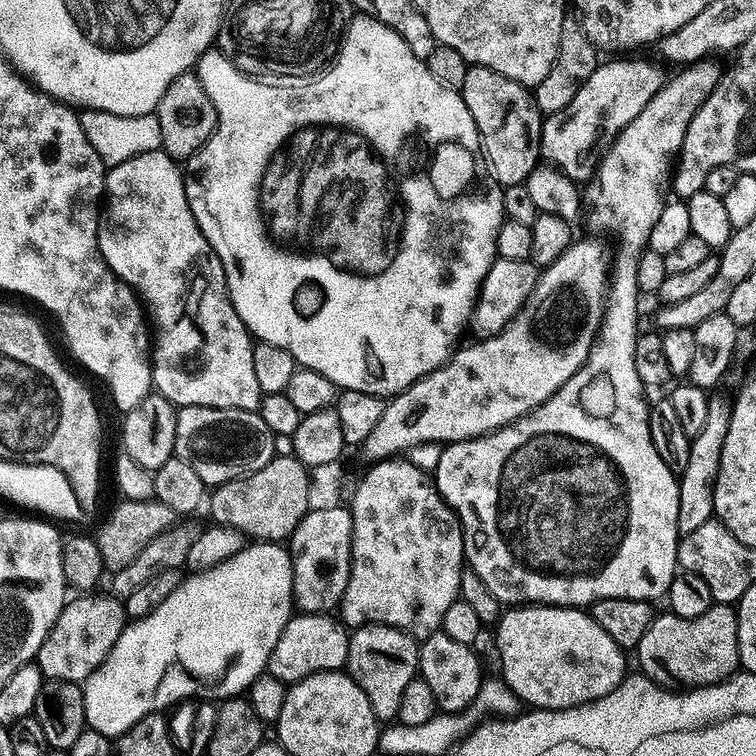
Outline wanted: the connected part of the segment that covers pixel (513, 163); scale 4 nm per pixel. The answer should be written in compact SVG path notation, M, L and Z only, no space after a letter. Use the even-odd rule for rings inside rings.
M481 64L469 67L466 82L462 82L460 97L474 118L480 135L484 163L495 183L508 188L524 184L528 175L541 163L540 129L542 114L536 109L533 93L518 82L498 74Z

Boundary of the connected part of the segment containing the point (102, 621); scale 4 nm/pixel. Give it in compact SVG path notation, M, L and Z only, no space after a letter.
M80 594L75 598L69 599L64 605L64 609L58 614L58 618L54 622L54 626L50 630L50 634L42 642L42 646L38 650L34 664L39 668L42 676L50 680L75 680L83 682L87 680L88 675L104 663L104 659L110 654L110 650L114 646L114 642L118 642L118 638L122 634L126 617L124 617L124 608L119 599L111 594L105 596L92 596L96 594Z

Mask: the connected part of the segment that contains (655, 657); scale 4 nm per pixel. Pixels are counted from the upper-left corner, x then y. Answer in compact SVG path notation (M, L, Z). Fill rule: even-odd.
M738 622L735 624L655 624L648 634L648 669L643 671L656 684L668 689L691 689L727 680L740 668Z

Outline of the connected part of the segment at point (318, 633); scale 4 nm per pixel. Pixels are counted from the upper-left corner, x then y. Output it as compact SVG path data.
M305 612L293 615L282 630L268 659L266 672L287 686L315 672L334 672L348 662L349 629L335 615Z

